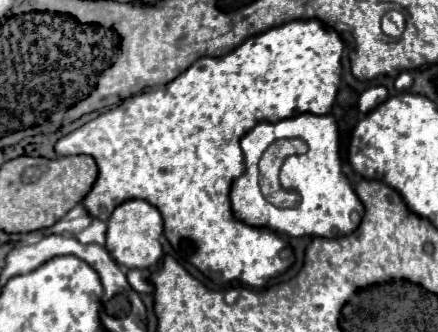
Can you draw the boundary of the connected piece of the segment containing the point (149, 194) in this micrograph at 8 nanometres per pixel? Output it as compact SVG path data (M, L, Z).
M296 20L296 22L288 22L288 24L282 24L282 26L276 26L260 36L252 36L248 38L244 44L240 44L236 50L232 50L230 54L222 56L222 58L200 58L196 60L188 70L184 70L180 76L176 76L170 84L162 86L162 88L156 88L156 90L148 90L148 92L142 92L142 94L136 94L136 96L130 96L126 100L122 100L120 106L100 114L98 118L86 122L84 126L80 126L78 130L66 134L64 138L58 140L56 144L56 152L58 154L88 154L96 160L98 164L98 180L96 184L92 186L90 194L84 198L84 206L88 208L90 214L98 216L100 220L108 220L108 216L114 212L116 206L120 206L122 202L126 200L134 200L134 198L140 198L140 200L146 200L150 204L154 204L162 218L164 218L164 236L168 238L168 242L172 244L172 248L176 250L176 254L190 262L192 266L196 266L204 276L208 276L212 282L216 284L230 284L230 282L242 282L246 286L252 286L252 288L260 288L264 286L268 280L276 278L278 274L286 272L292 264L294 264L294 250L292 246L282 240L274 230L270 228L256 228L256 226L248 226L244 224L242 220L238 220L232 212L232 206L230 206L230 188L234 184L236 178L240 178L240 174L244 172L244 162L242 162L242 150L240 150L240 140L258 124L258 122L280 122L284 118L290 118L290 116L298 116L298 114L304 114L304 112L310 112L310 114L328 114L334 100L336 100L336 94L338 94L338 86L340 86L340 76L342 76L342 54L344 54L344 42L342 38L338 36L338 32L330 26L324 26L322 22L318 20Z

